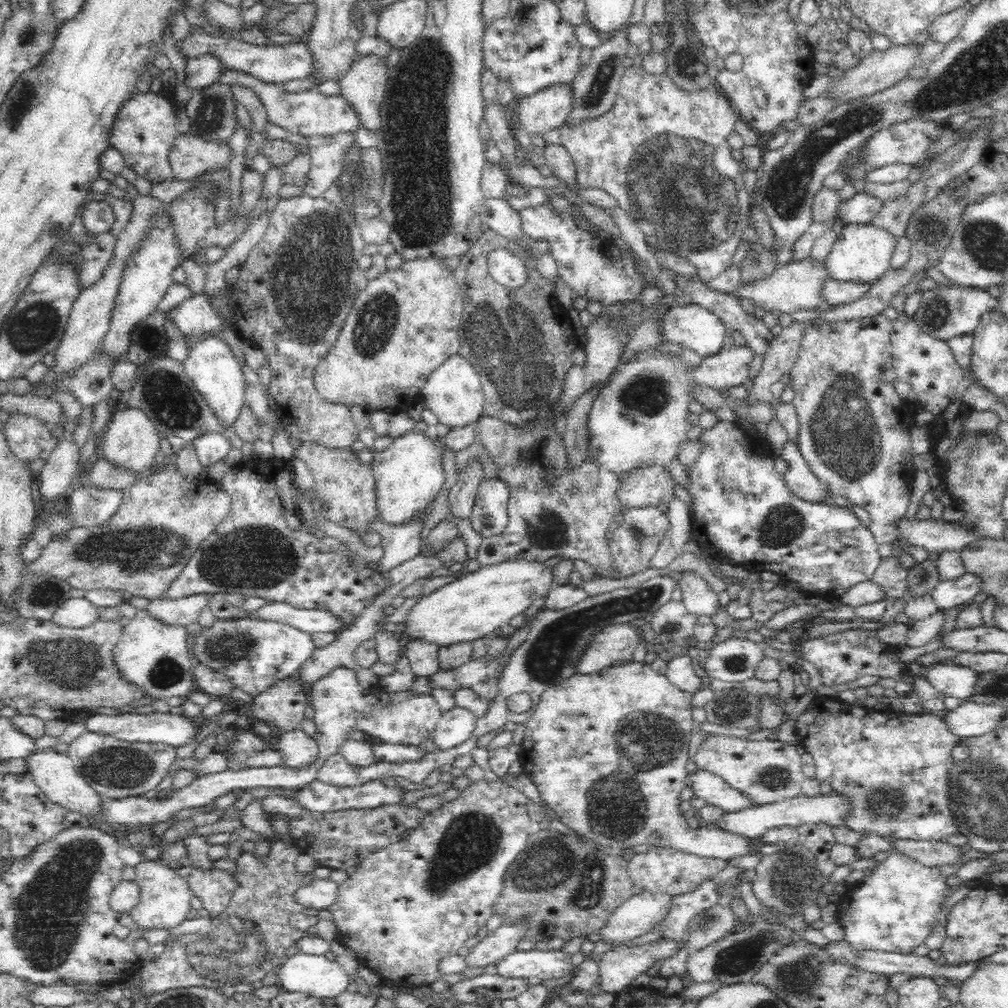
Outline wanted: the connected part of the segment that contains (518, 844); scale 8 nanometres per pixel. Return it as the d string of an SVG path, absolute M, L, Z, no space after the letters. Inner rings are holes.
M485 779L471 781L466 788L460 791L458 798L444 802L440 808L426 814L415 830L410 831L406 839L370 854L363 862L355 866L356 872L337 888L334 904L328 906L327 915L334 921L338 942L343 946L348 946L356 954L359 965L368 967L372 973L378 973L382 980L392 980L406 989L418 985L431 985L442 979L442 974L438 971L439 962L443 958L456 955L467 943L475 942L476 932L486 925L492 916L490 908L502 892L502 876L506 874L506 868L518 858L522 850L526 849L527 842L535 828L527 809L529 800L520 790L507 786L501 781L488 782Z

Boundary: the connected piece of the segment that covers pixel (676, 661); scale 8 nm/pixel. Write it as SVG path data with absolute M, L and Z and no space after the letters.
M687 653L683 656L669 655L667 662L665 675L676 688L694 694L706 685L706 681L695 674L690 656Z

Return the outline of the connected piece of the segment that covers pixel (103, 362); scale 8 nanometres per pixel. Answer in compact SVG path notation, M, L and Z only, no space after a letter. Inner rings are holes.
M99 348L88 363L59 385L58 392L70 390L81 401L82 408L95 407L110 397L114 388L111 380L114 366L115 357Z

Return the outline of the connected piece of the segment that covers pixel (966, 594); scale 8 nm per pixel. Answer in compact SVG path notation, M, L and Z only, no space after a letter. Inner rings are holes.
M964 573L952 580L938 580L930 591L940 611L954 608L957 603L970 602L984 588L984 577L972 573Z

